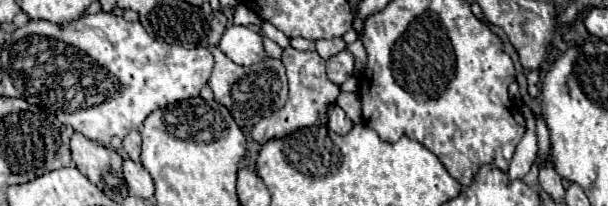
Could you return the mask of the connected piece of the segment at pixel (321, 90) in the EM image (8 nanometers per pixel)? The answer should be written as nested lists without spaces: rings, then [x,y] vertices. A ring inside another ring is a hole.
[[[286,47],[282,53],[282,61],[284,61],[286,73],[288,73],[290,97],[282,109],[278,109],[270,117],[266,117],[254,125],[252,139],[256,143],[266,143],[268,139],[274,139],[274,137],[284,137],[302,127],[324,125],[328,121],[328,111],[330,111],[330,107],[336,105],[336,97],[340,93],[340,89],[326,77],[324,59],[316,51],[298,51],[294,47]]]

